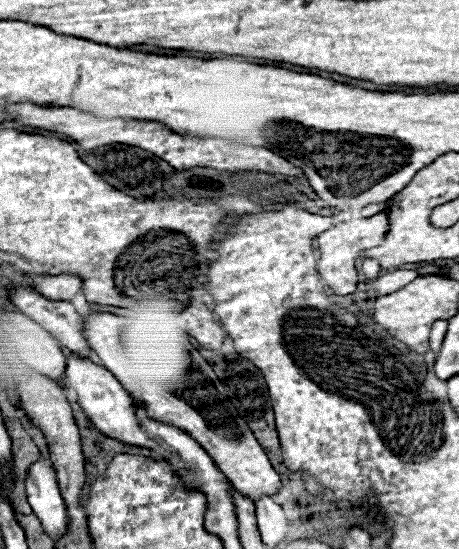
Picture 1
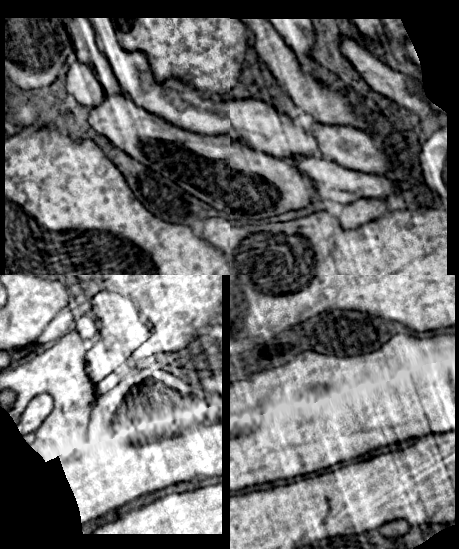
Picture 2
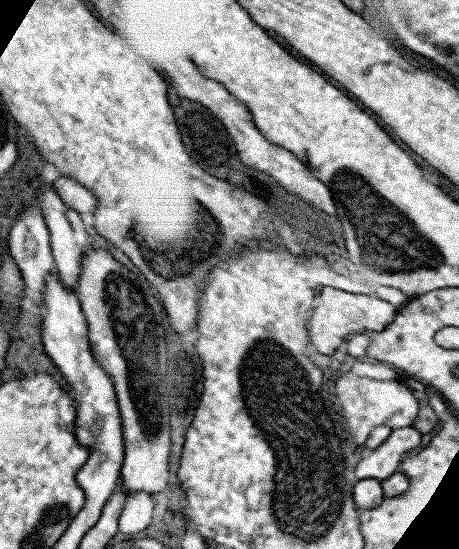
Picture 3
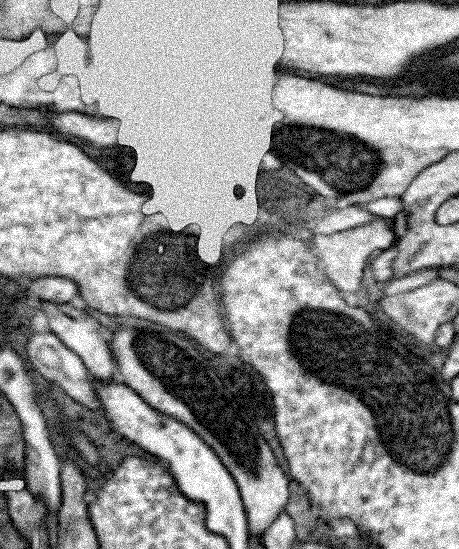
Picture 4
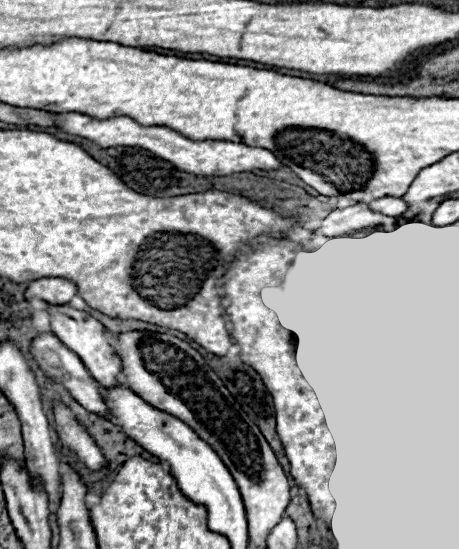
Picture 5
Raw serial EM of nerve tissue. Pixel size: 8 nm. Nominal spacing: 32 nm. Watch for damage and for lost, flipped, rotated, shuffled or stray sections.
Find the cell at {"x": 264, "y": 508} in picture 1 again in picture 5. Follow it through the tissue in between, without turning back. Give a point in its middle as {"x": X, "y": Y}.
{"x": 282, "y": 541}

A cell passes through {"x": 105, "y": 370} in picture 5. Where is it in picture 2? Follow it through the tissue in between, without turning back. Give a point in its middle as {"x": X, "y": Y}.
{"x": 344, "y": 186}

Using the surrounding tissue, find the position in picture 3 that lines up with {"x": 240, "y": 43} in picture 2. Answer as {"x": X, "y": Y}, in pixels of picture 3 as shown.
{"x": 3, "y": 389}

